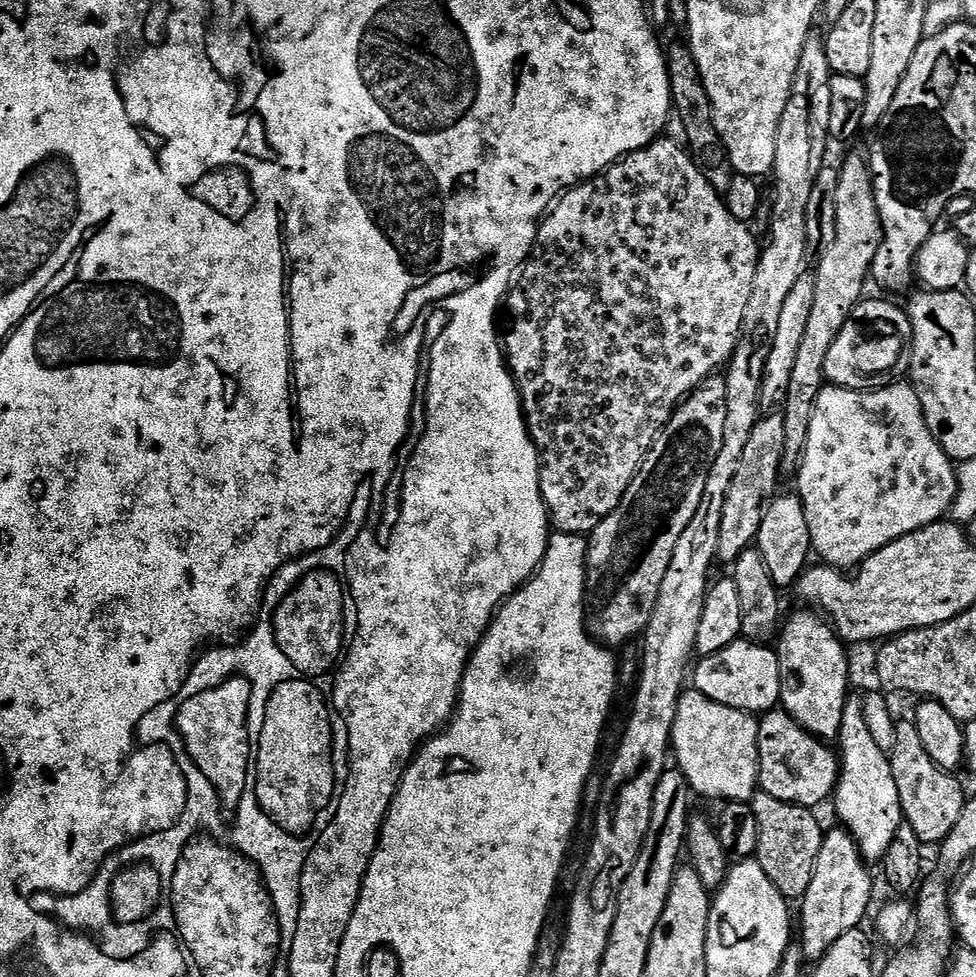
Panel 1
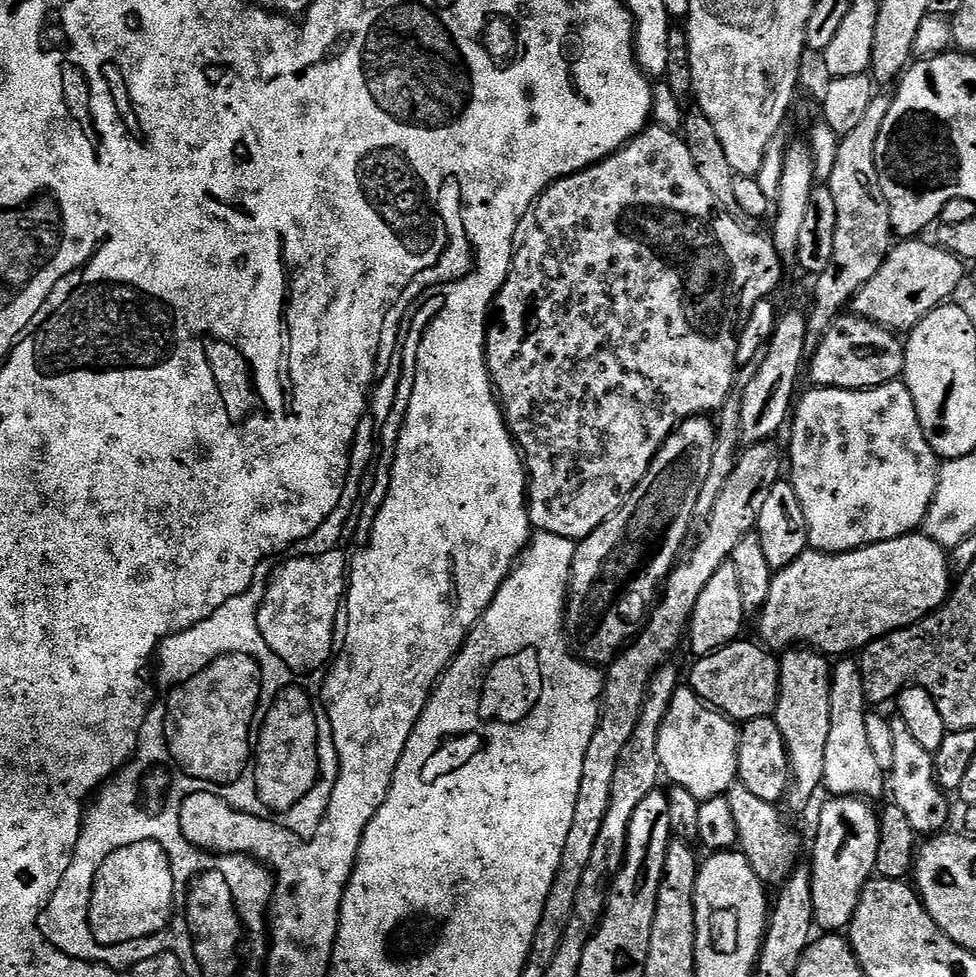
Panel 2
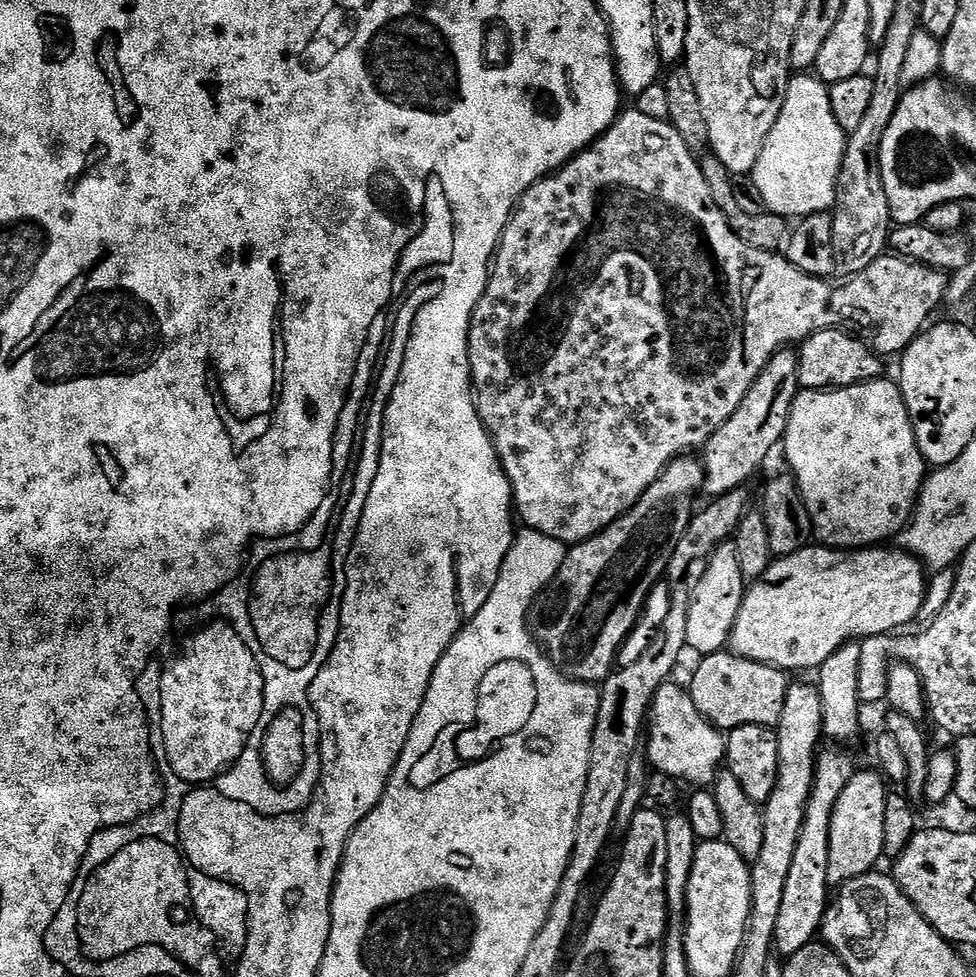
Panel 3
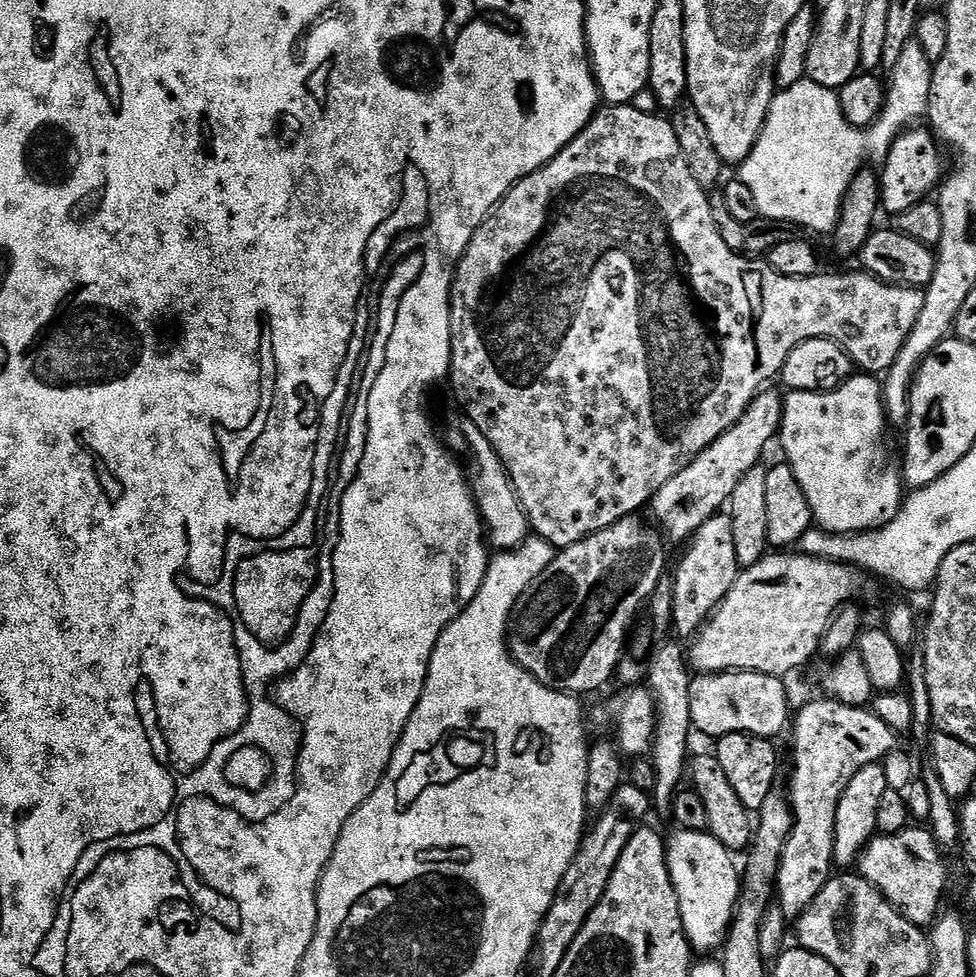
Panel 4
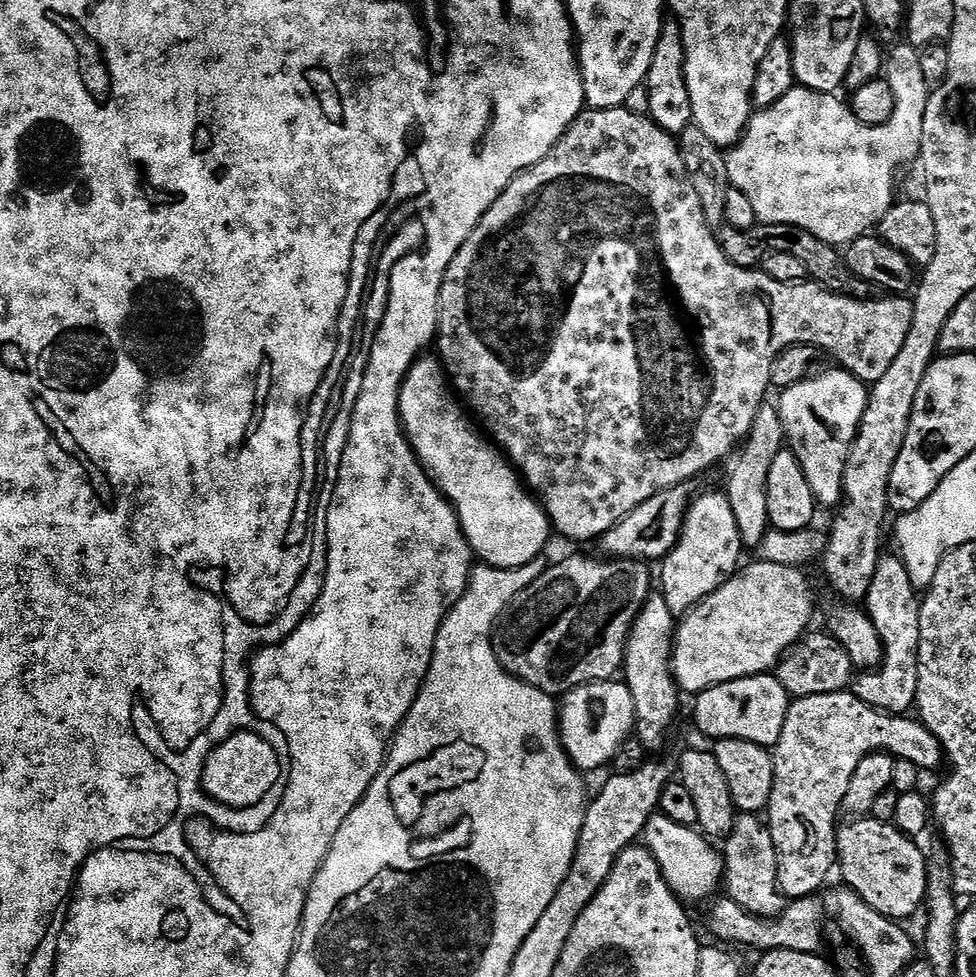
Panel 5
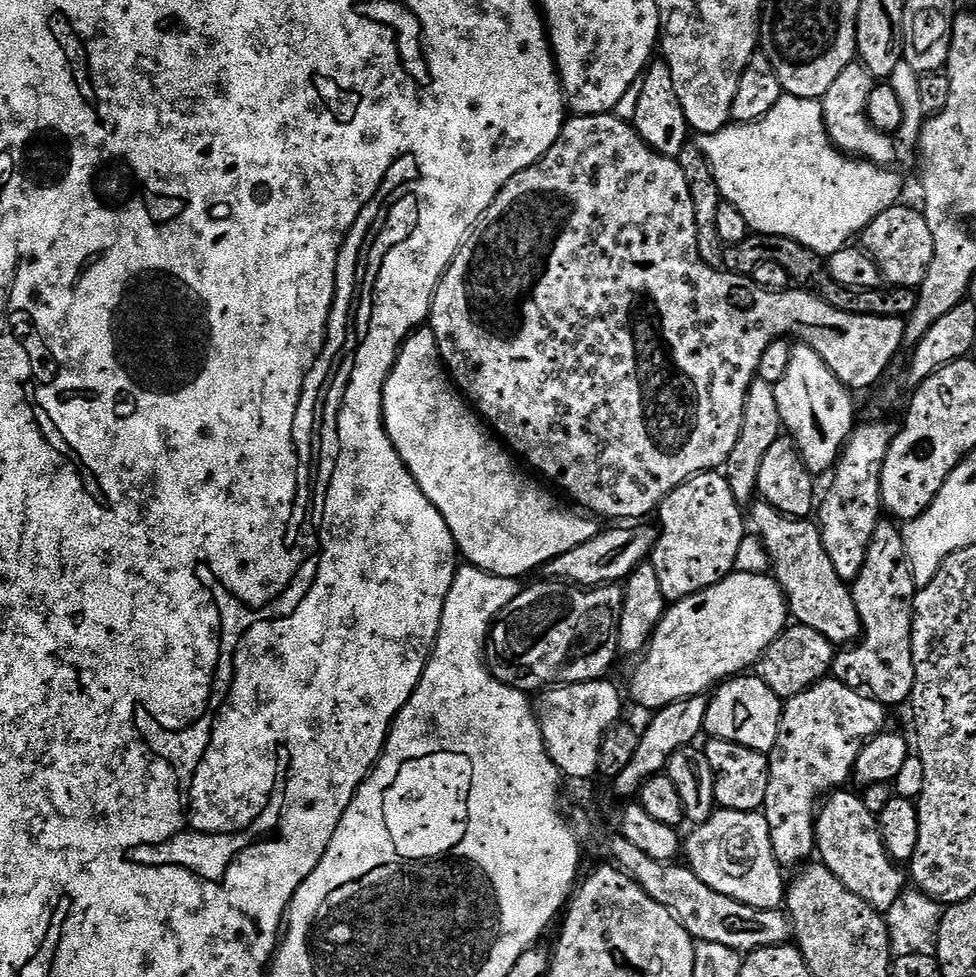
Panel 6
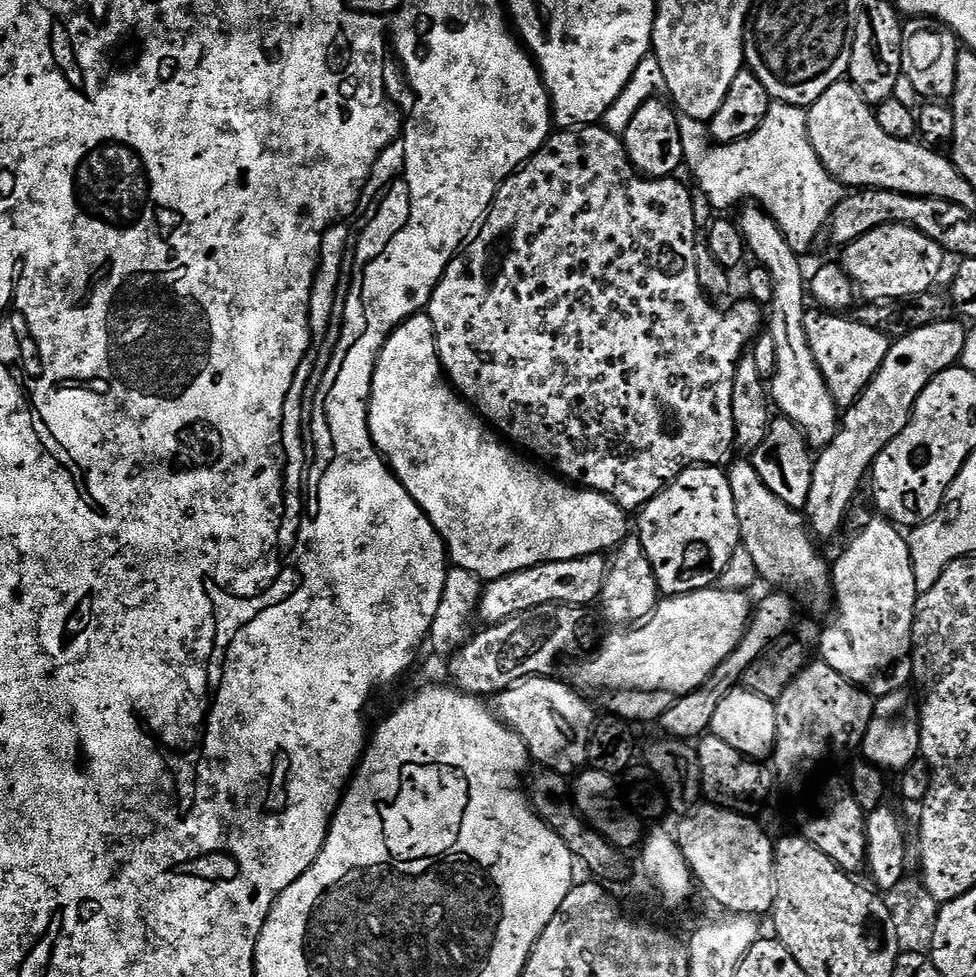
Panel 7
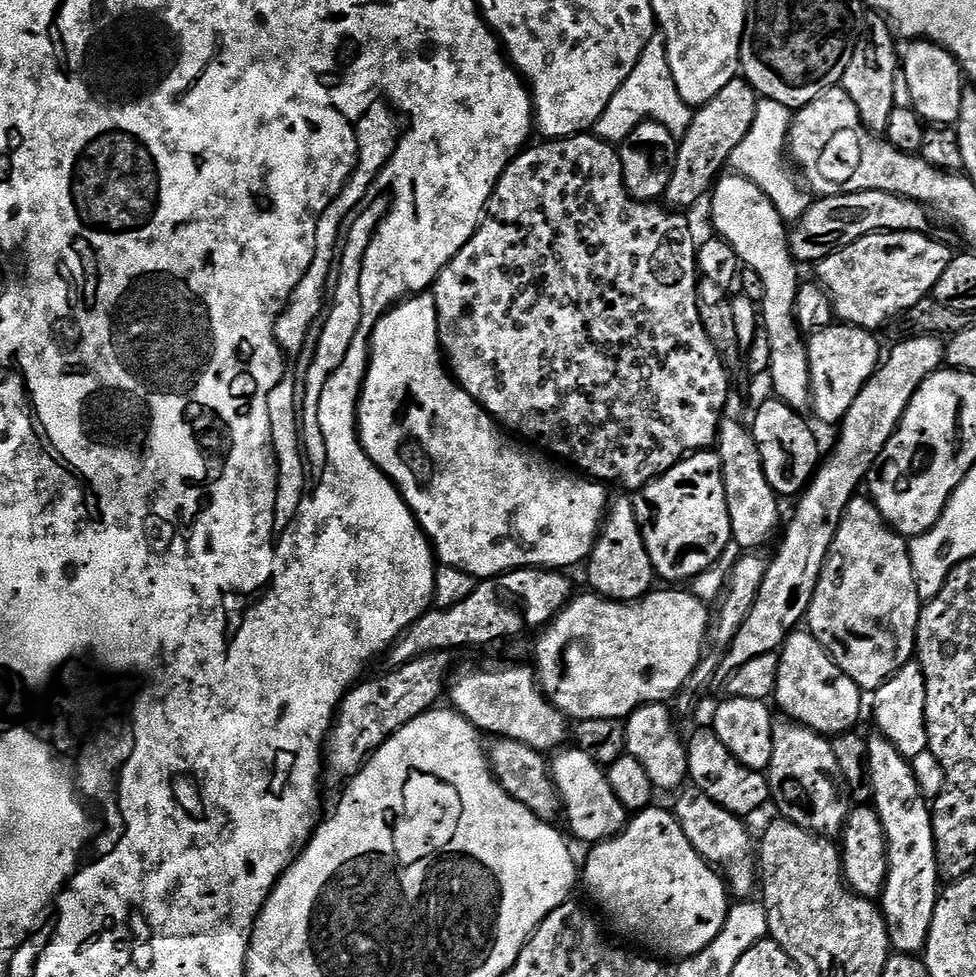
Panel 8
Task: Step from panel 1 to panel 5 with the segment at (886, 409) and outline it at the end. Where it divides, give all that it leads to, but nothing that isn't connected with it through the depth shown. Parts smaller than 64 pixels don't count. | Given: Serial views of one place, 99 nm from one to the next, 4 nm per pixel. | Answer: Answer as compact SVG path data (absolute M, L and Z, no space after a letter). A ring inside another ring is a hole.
M832 366L829 372L824 372L821 376L813 375L779 393L778 407L784 423L787 447L798 458L806 474L806 482L810 482L810 490L817 505L824 507L825 504L826 507L835 509L841 503L844 494L844 458L854 442L856 431L862 422L862 414L866 414L869 391L869 385L864 384L859 378L851 376L839 366Z

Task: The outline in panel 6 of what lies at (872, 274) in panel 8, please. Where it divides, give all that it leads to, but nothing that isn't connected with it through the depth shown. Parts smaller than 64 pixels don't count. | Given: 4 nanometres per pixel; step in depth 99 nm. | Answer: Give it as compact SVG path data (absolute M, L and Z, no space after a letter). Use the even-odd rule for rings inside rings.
M904 207L882 210L882 214L878 214L878 218L874 218L874 222L864 228L862 247L891 287L919 289L934 258L934 234L930 234L930 226L923 211L916 209L915 212L912 208Z

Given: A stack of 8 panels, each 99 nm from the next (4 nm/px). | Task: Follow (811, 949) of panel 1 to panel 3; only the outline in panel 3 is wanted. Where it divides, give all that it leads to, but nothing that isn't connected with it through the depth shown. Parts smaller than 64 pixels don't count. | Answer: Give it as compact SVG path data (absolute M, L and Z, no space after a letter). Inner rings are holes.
M876 770L857 771L850 778L850 782L846 782L846 790L838 794L838 802L830 818L829 885L839 886L845 880L865 876L879 865L876 863L884 856L882 813L886 810L886 798L889 795L884 777Z

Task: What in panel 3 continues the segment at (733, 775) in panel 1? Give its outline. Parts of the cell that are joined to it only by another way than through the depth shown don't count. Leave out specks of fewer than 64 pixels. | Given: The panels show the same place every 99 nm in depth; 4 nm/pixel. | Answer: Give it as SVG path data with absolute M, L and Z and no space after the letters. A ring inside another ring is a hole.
M669 682L662 685L652 700L650 727L646 732L646 759L657 772L673 776L677 782L692 786L712 786L725 763L724 745L726 736L715 728L694 706L691 691L680 684Z

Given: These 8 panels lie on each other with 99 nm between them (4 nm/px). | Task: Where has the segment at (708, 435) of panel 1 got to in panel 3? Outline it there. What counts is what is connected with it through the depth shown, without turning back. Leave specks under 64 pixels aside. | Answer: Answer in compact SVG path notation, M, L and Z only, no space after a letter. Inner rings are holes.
M685 454L672 460L670 466L666 466L664 473L648 487L642 498L638 498L638 502L626 515L619 516L611 526L603 528L596 536L571 545L556 577L536 595L528 612L528 631L556 669L569 680L599 685L612 675L617 663L616 655L624 639L631 634L652 587L659 580L661 583L667 573L670 558L678 542L682 542L682 534L686 534L686 526L693 518L692 495L701 489L704 466L699 459L692 458Z

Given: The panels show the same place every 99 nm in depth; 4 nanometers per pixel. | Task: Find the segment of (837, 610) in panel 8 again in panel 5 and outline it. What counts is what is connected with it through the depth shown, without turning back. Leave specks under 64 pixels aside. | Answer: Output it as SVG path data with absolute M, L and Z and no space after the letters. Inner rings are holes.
M881 555L878 570L866 601L866 611L884 647L884 663L853 679L850 690L862 702L880 712L908 714L915 709L918 694L918 646L920 645L920 601L918 590L910 582L910 574L899 555Z

